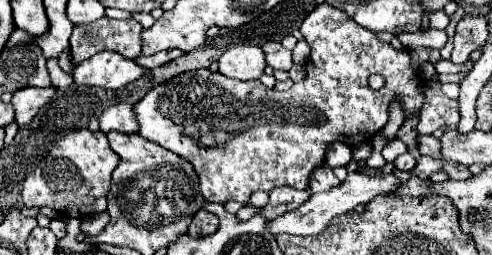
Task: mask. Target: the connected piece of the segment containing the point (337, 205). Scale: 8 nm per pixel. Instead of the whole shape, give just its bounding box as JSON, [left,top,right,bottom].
[266,171,400,235]

